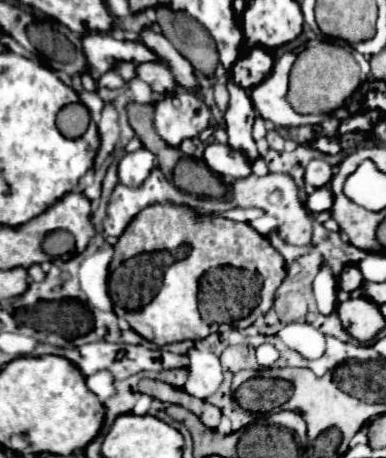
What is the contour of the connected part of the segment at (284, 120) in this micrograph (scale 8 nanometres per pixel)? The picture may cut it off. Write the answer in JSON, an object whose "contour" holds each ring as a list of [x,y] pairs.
{"contour":[[[285,52],[273,66],[273,72],[265,82],[257,84],[249,96],[253,100],[253,106],[259,110],[259,114],[265,120],[271,120],[275,126],[283,128],[295,128],[303,124],[319,124],[317,116],[313,114],[297,114],[293,106],[289,106],[287,90],[289,90],[289,72],[295,62],[293,52]]]}

